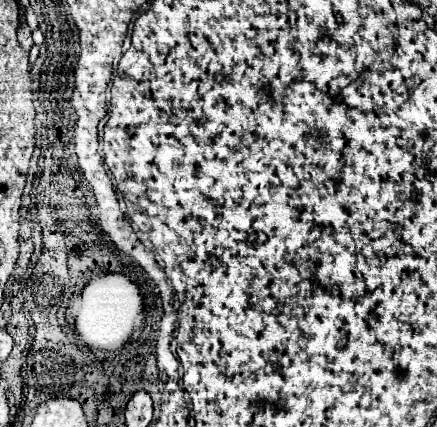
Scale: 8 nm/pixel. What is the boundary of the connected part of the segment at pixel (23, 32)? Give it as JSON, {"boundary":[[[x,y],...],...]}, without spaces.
{"boundary":[[[24,22],[24,24],[20,24],[20,28],[18,28],[18,42],[26,48],[26,50],[30,50],[32,48],[32,30],[28,28],[28,24]]]}

